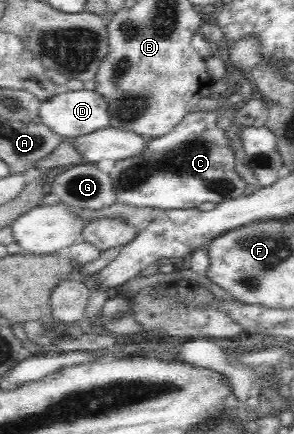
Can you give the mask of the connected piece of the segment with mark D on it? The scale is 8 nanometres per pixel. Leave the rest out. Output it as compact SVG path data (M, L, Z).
M61 91L40 104L39 114L43 125L63 140L91 134L96 130L109 127L109 111L105 99L95 91Z

